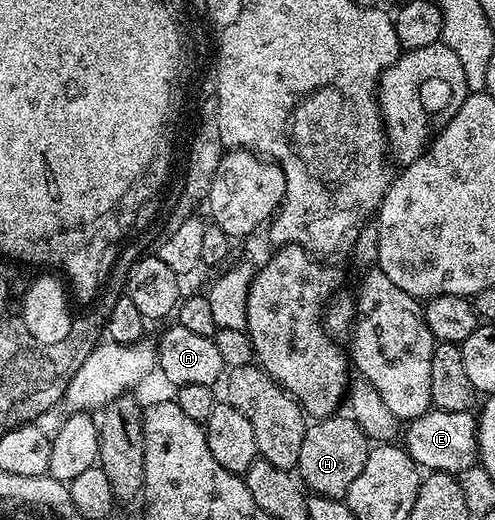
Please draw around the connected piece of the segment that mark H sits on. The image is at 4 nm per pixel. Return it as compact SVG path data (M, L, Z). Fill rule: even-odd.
M333 414L317 419L305 427L302 451L298 453L298 462L295 466L295 471L298 473L303 487L309 493L317 496L329 496L332 500L344 500L347 497L350 485L354 483L354 478L358 478L358 474L362 474L362 466L366 466L366 458L370 447L368 436L352 420L352 417L348 414L340 415Z

